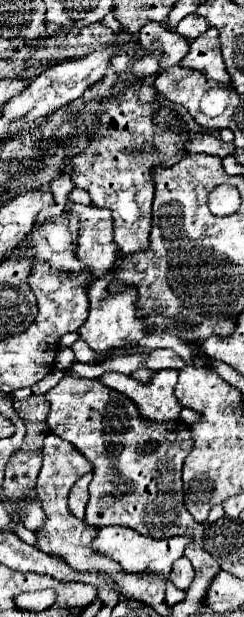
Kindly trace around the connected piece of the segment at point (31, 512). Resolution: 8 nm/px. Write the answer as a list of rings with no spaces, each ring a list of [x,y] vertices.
[[[30,500],[30,504],[26,504],[26,508],[22,510],[22,524],[32,532],[40,532],[44,526],[44,520],[46,520],[46,516],[40,508],[40,502]]]

